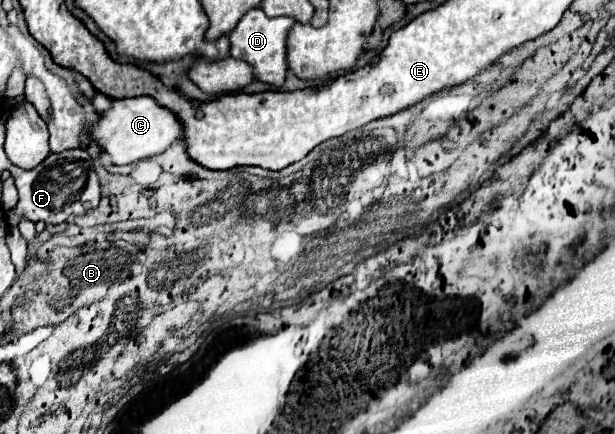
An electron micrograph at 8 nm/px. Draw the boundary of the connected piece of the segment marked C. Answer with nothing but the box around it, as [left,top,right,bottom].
[91,95,183,165]

